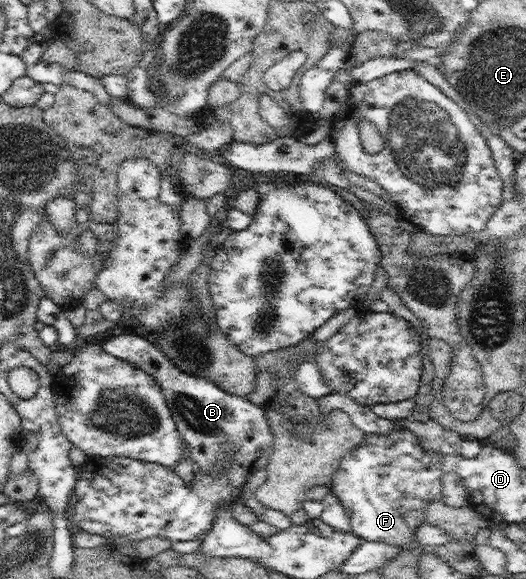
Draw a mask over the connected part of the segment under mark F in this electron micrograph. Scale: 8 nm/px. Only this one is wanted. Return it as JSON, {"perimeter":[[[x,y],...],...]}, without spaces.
{"perimeter":[[[405,428],[405,430],[397,430],[392,434],[369,434],[360,446],[357,446],[352,452],[346,454],[340,459],[339,469],[332,475],[330,482],[330,490],[334,493],[342,506],[345,508],[347,517],[350,519],[351,529],[359,537],[362,537],[366,541],[372,542],[383,542],[391,545],[409,545],[410,543],[415,543],[415,532],[416,529],[424,522],[427,506],[433,500],[440,500],[442,498],[442,474],[443,470],[441,467],[441,460],[444,456],[445,450],[439,450],[438,452],[426,452],[424,447],[421,445],[419,438],[413,433]]]}

